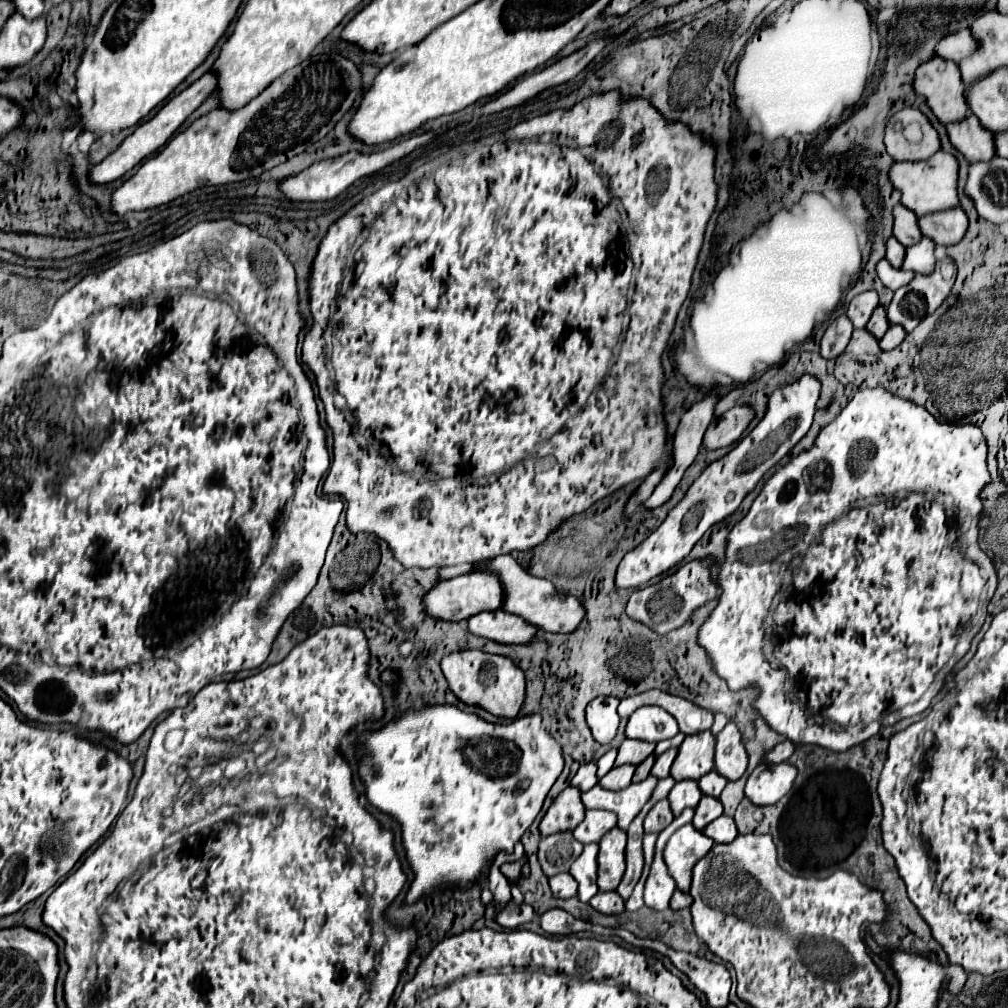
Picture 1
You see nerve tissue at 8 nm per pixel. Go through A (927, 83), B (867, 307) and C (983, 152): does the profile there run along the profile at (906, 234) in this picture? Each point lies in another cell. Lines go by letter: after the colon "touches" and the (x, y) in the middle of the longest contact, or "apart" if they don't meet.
A: apart
B: apart
C: apart

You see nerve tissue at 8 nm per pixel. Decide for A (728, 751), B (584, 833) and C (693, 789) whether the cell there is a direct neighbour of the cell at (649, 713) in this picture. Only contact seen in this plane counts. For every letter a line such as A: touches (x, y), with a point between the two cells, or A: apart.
A: apart
B: apart
C: apart

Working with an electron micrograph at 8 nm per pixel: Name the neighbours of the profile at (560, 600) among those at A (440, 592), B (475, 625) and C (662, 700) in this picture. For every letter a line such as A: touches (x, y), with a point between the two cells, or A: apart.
A: touches (482, 572)
B: touches (520, 616)
C: apart

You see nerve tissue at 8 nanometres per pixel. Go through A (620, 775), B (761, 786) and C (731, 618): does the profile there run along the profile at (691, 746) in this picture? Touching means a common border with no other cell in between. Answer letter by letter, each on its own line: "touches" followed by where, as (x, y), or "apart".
A: apart
B: apart
C: apart

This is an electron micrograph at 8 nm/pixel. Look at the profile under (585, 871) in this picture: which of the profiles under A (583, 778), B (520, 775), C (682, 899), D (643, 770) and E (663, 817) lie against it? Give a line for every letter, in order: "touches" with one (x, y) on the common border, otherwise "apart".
A: apart
B: apart
C: apart
D: apart
E: apart

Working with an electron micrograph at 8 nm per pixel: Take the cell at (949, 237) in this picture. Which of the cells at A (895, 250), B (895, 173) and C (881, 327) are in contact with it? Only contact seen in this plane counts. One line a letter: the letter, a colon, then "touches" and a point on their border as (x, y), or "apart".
A: apart
B: touches (939, 210)
C: apart

